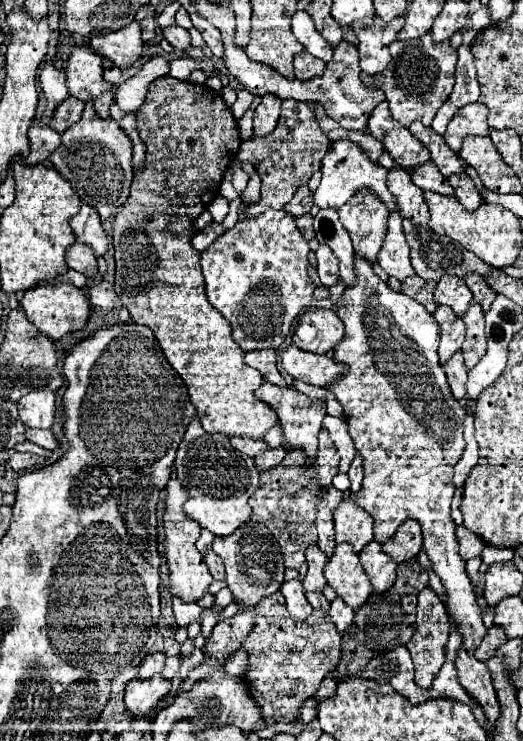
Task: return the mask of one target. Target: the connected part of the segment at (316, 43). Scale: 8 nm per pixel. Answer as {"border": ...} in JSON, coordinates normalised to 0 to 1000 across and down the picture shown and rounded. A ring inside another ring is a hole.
{"border":[[[568,15],[568,18],[560,20],[556,36],[560,36],[560,45],[564,45],[568,55],[572,55],[598,77],[610,77],[610,80],[621,82],[621,85],[633,82],[637,66],[621,58],[621,53],[614,50],[614,45],[606,45],[606,39],[598,36],[598,26],[595,26],[583,15]]]}

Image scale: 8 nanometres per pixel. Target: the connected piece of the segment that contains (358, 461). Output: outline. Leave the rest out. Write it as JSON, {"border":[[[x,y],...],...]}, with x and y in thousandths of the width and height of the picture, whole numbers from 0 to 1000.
{"border":[[[683,611],[675,625],[671,625],[671,633],[667,633],[667,646],[671,646],[671,663],[683,665],[683,660],[690,660],[690,649],[694,649],[694,617]]]}

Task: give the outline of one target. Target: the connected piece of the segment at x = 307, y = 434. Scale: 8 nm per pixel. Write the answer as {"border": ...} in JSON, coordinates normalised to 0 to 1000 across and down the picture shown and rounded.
{"border":[[[503,517],[491,528],[488,536],[495,541],[503,541],[507,547],[514,547],[530,563],[533,563],[533,574],[541,579],[541,603],[560,609],[560,606],[576,606],[583,609],[583,628],[595,628],[606,619],[606,603],[610,603],[610,582],[614,582],[614,568],[621,563],[621,544],[610,538],[595,538],[583,536],[572,528],[560,528],[560,522],[530,522],[522,517]]]}

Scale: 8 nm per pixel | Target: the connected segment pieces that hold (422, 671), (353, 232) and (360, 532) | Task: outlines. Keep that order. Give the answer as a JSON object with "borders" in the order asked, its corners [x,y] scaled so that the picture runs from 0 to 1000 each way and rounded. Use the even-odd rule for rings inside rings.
{"borders":[[[[809,795],[801,800],[801,816],[797,816],[797,849],[793,857],[786,860],[786,865],[778,868],[778,876],[786,881],[790,897],[793,897],[793,922],[801,927],[820,930],[820,924],[828,922],[832,911],[839,908],[843,897],[851,895],[851,868],[859,860],[859,833],[851,825],[851,816],[839,811],[839,806],[832,800],[824,800],[824,795]]],[[[690,255],[683,266],[671,266],[648,282],[648,293],[675,323],[679,341],[717,355],[728,325],[736,323],[736,301],[744,293],[736,274],[713,258]]],[[[652,676],[652,682],[637,690],[637,700],[644,733],[671,733],[686,746],[713,730],[713,698],[675,676]]]]}

